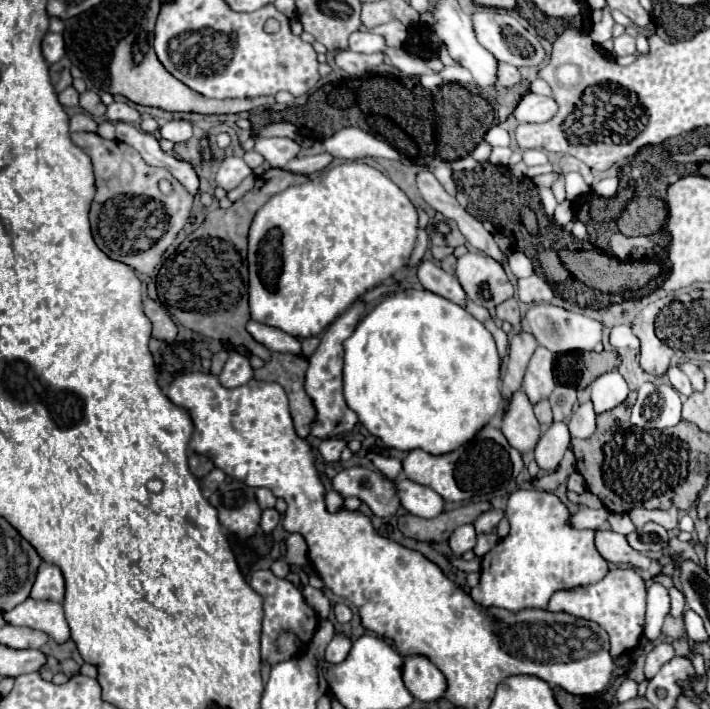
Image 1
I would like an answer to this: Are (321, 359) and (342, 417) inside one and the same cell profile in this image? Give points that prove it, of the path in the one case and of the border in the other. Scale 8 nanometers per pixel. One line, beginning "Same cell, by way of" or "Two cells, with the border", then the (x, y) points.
Same cell, by way of (312, 391), (323, 408)

